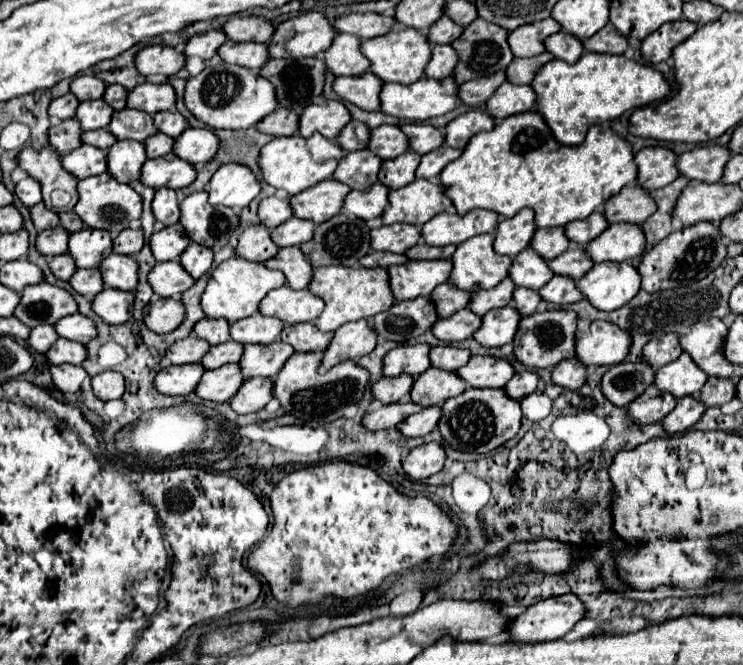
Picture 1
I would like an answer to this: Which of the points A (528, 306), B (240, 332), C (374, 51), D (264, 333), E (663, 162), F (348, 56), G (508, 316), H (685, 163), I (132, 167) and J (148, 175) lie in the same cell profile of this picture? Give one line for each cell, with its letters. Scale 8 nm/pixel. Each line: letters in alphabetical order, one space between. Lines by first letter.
A
B D
C
E
F
G
H
I
J

